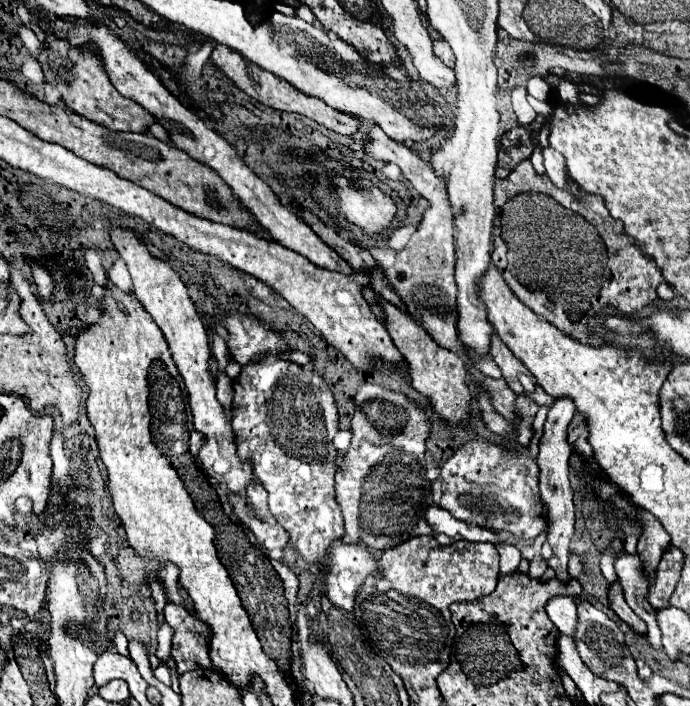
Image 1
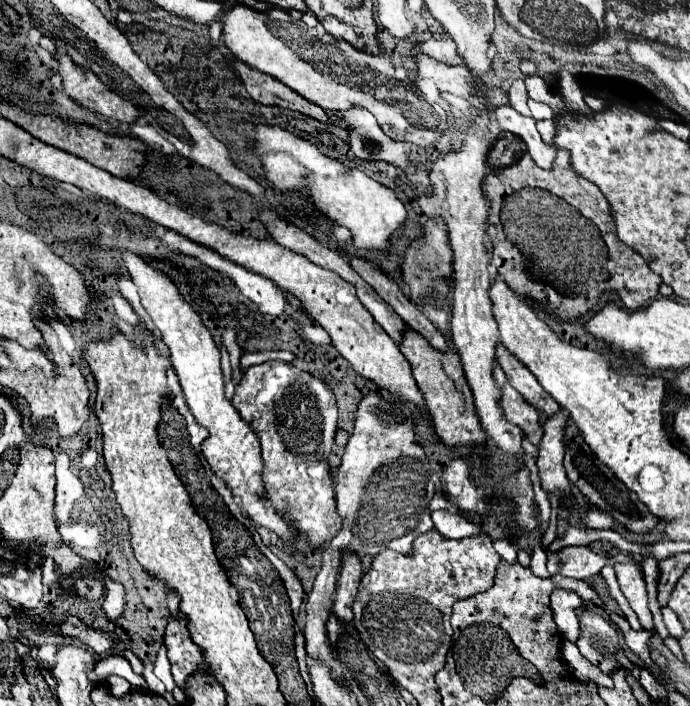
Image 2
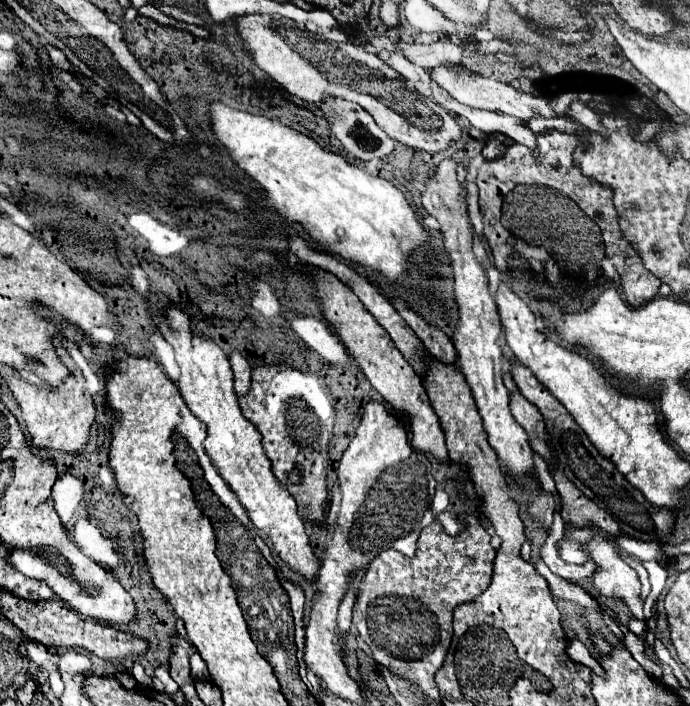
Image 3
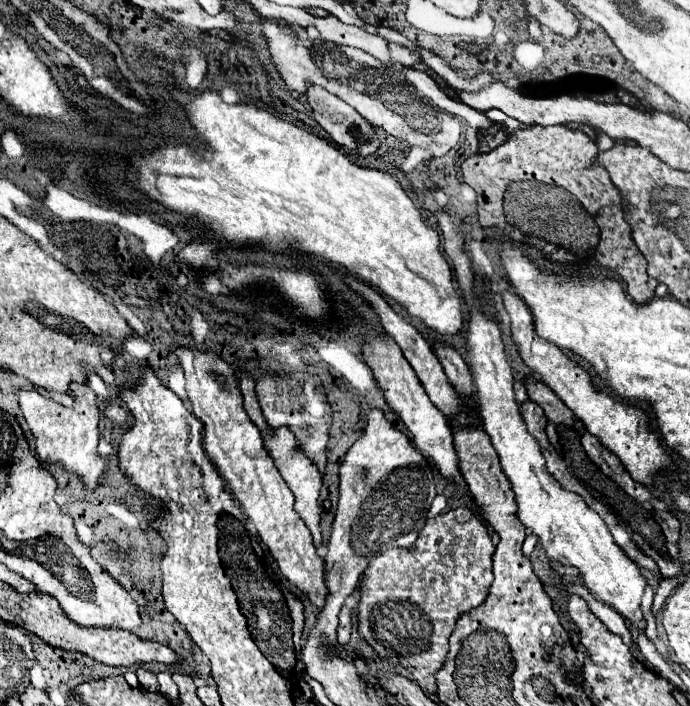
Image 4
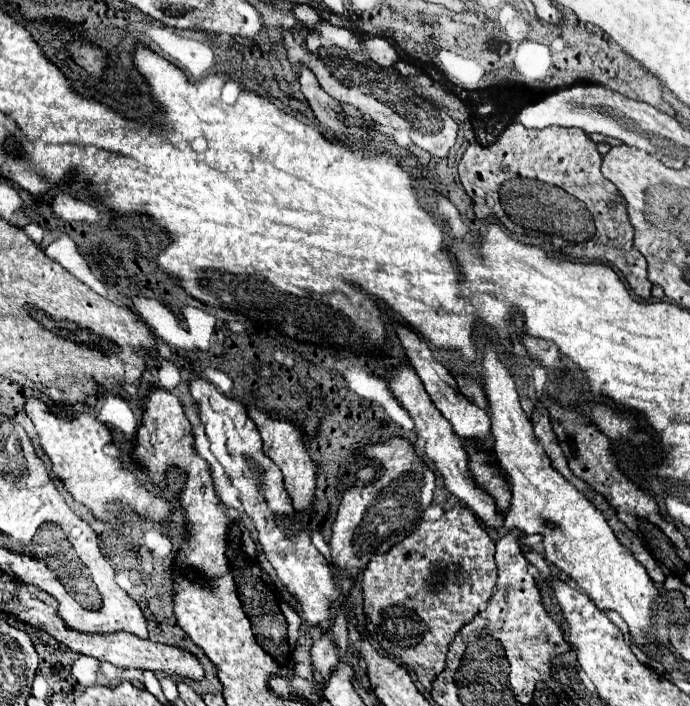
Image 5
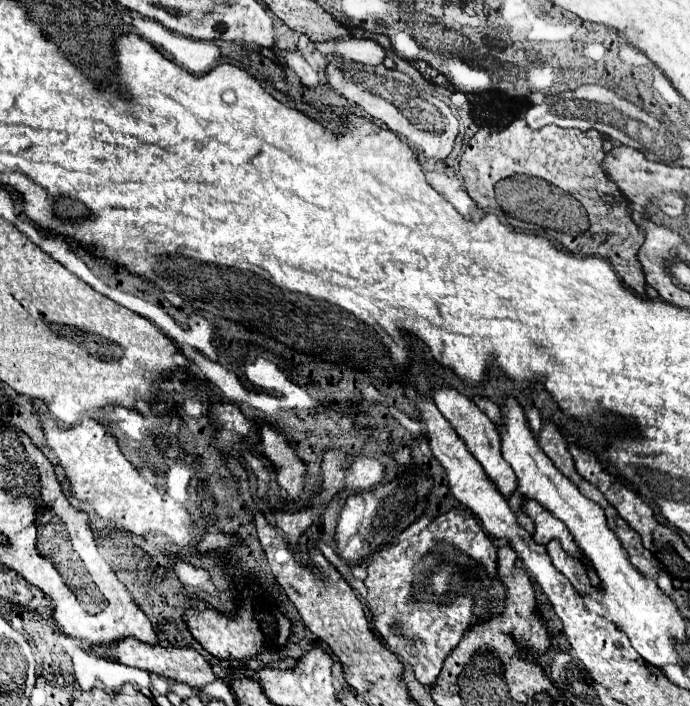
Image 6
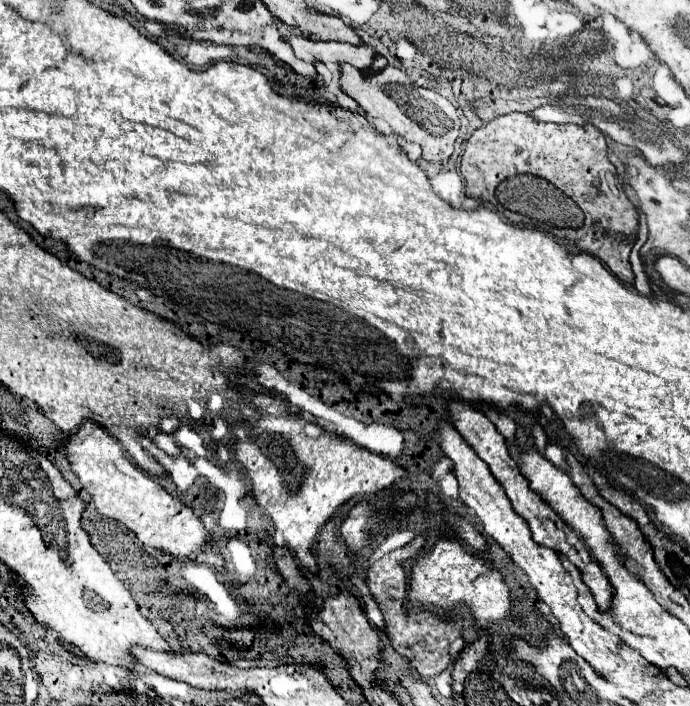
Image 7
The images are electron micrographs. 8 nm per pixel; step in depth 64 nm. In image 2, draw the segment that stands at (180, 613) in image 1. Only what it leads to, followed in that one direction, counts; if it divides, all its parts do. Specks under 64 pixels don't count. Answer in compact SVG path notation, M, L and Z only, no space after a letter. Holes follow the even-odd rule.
M170 614L166 634L164 634L164 644L168 648L168 660L172 664L172 676L174 682L184 688L188 674L196 672L204 664L204 656L200 652L200 646L192 642L190 632L188 632L188 620L184 616L174 616Z

